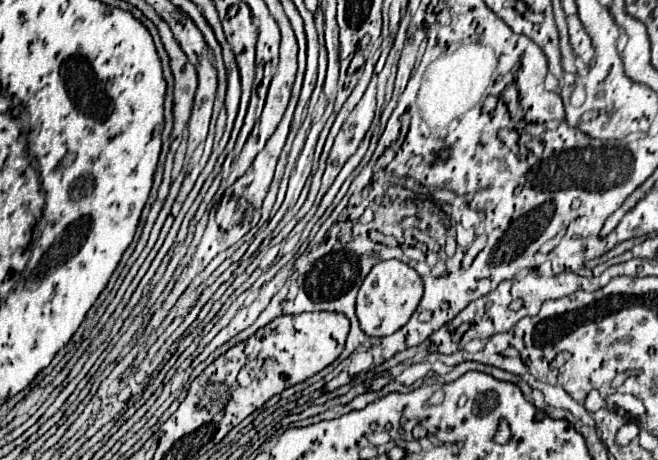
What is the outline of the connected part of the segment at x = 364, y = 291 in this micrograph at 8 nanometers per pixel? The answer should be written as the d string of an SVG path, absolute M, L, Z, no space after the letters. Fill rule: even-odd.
M386 260L376 264L366 276L356 297L356 315L360 326L370 336L388 336L396 332L416 310L422 298L422 278L414 268L400 260Z

